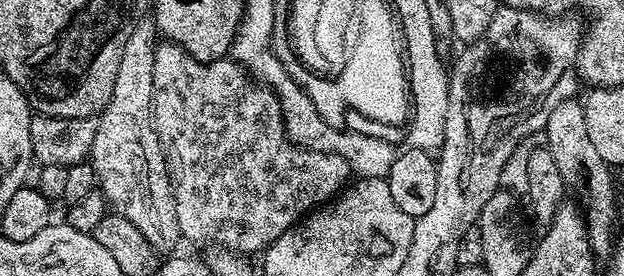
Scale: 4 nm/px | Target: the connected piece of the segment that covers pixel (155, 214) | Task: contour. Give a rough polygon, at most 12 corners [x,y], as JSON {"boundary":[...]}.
{"boundary":[[154,22],[128,35],[88,158],[159,254],[183,240],[154,129]]}

